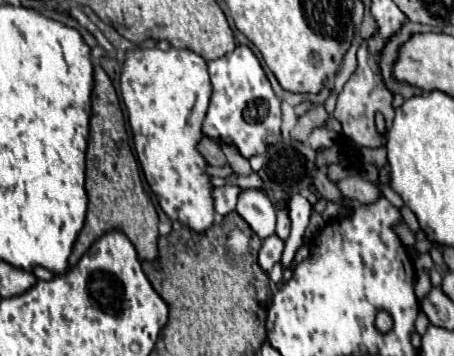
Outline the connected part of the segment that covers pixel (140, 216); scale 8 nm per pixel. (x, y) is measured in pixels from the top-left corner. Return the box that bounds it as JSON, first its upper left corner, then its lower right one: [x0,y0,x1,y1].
[70,67,158,267]

